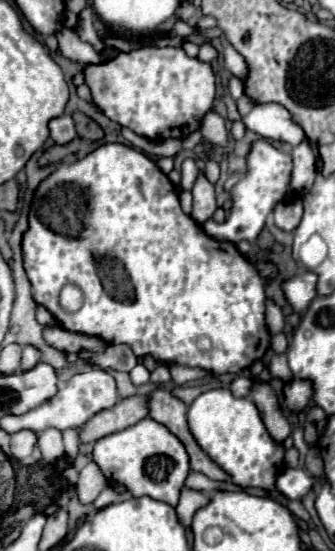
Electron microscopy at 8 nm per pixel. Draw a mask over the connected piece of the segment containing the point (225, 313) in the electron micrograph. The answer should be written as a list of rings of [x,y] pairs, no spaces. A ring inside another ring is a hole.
[[[106,143],[106,145],[94,149],[92,153],[88,153],[86,157],[82,157],[74,163],[60,163],[56,167],[56,171],[52,171],[38,185],[32,205],[34,205],[34,209],[40,209],[40,211],[30,211],[30,215],[28,215],[28,229],[22,237],[24,269],[26,269],[28,279],[32,283],[34,301],[38,305],[44,305],[48,311],[52,311],[52,315],[60,321],[60,325],[64,329],[74,331],[74,333],[100,337],[108,345],[114,345],[114,343],[130,345],[132,351],[138,357],[152,355],[160,363],[182,363],[182,365],[188,365],[188,367],[202,367],[202,369],[210,369],[218,375],[220,373],[240,373],[242,369],[246,369],[254,361],[262,359],[264,353],[268,351],[270,333],[268,333],[266,323],[264,323],[264,301],[266,301],[266,297],[264,297],[264,283],[262,283],[260,275],[248,263],[248,259],[238,253],[234,243],[230,243],[230,241],[220,243],[220,241],[208,237],[200,229],[200,225],[190,215],[186,215],[182,211],[176,187],[160,171],[156,161],[152,161],[142,151],[138,151],[134,147],[128,147],[124,143]],[[68,283],[78,285],[84,293],[84,305],[76,313],[66,313],[58,303],[58,293]]]

